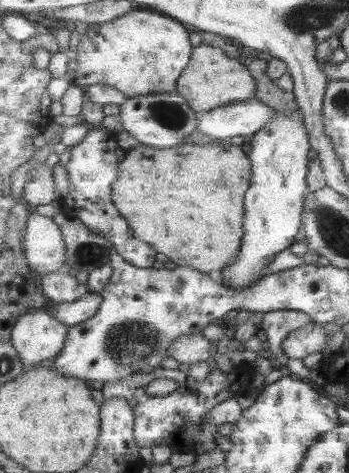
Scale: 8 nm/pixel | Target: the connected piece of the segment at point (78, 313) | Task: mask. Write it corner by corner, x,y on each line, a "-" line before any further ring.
92,291
84,294
78,301
57,304
53,307
55,318
64,325
77,326
79,323
93,318
99,312
103,297

